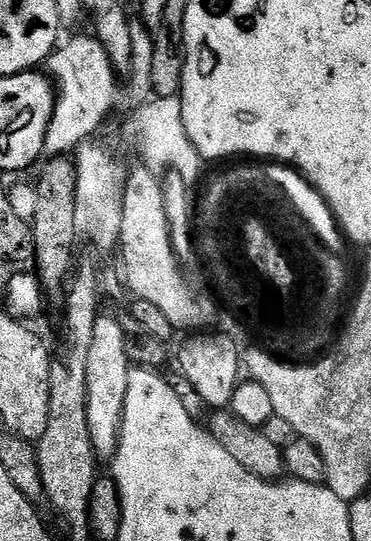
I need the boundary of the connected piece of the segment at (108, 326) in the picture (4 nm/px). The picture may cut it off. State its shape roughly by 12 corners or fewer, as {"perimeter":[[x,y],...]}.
{"perimeter":[[115,316],[86,351],[86,417],[97,458],[115,457],[129,368]]}

